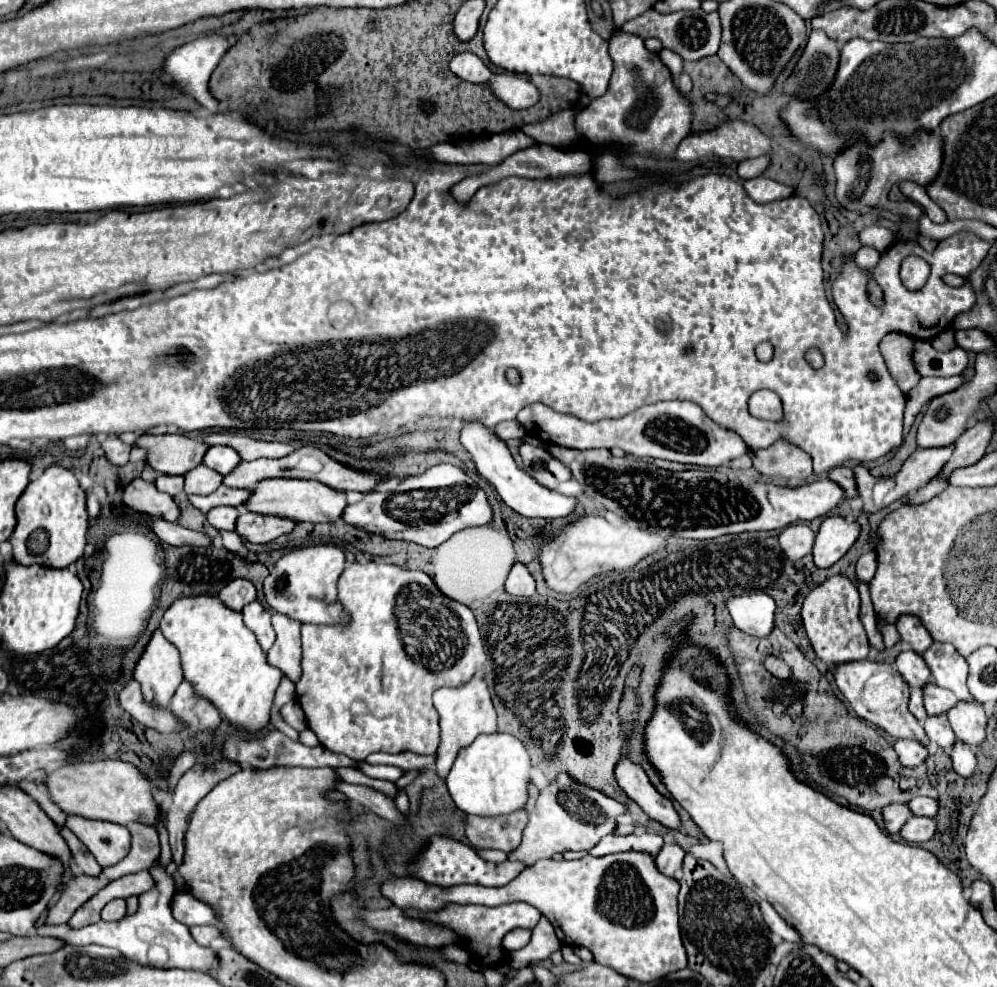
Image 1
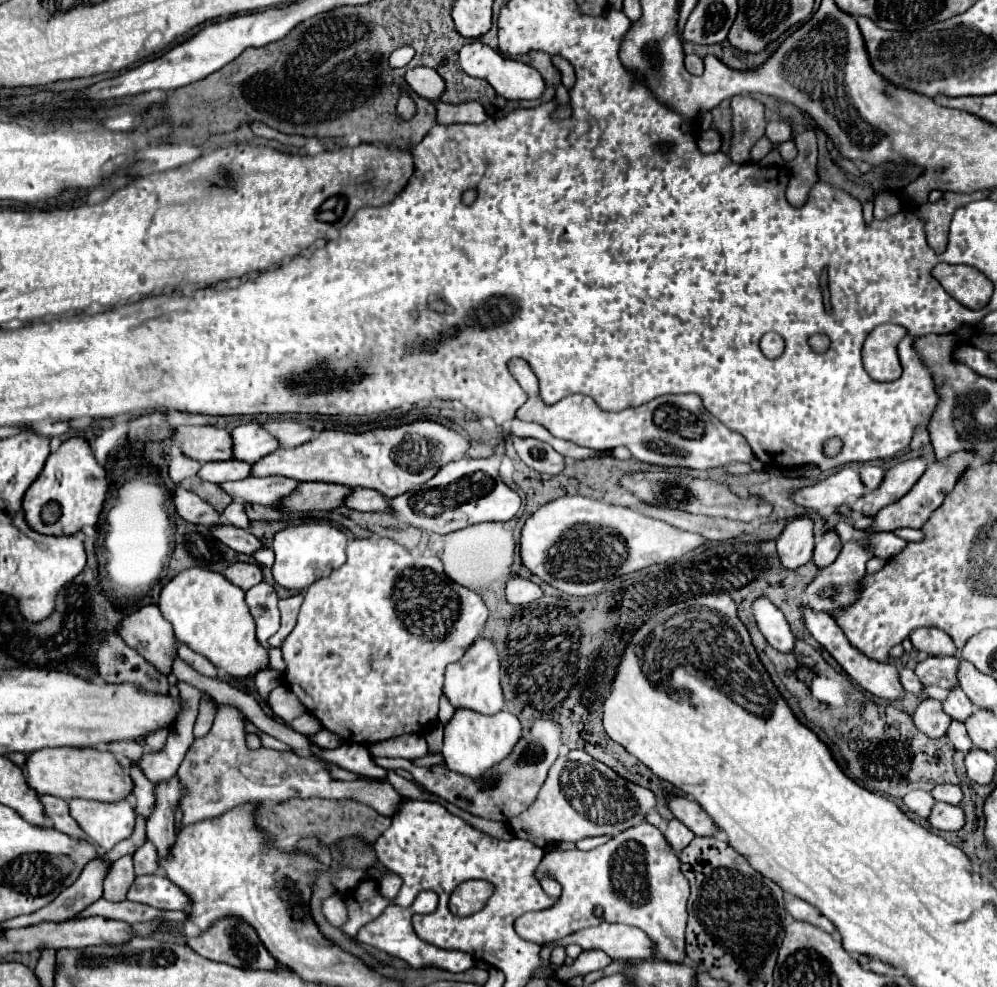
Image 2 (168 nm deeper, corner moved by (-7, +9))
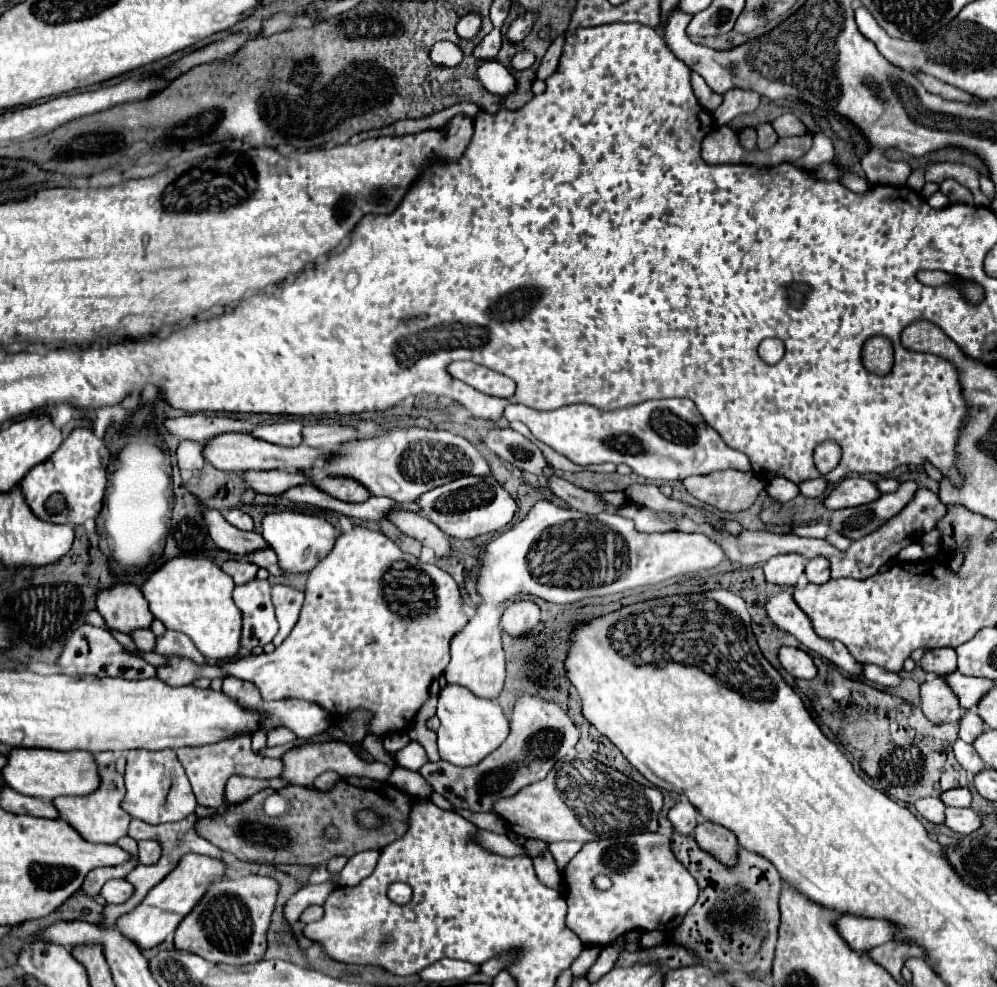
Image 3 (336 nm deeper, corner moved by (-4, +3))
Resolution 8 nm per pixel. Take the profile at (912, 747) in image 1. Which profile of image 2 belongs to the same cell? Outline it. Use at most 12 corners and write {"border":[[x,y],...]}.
{"border":[[924,699],[914,725],[930,739],[944,737],[952,719],[942,703]]}

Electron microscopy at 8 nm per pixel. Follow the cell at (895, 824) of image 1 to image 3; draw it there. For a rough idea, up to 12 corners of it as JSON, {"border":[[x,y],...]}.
{"border":[[925,797],[915,807],[931,823],[943,823],[945,807],[937,797]]}

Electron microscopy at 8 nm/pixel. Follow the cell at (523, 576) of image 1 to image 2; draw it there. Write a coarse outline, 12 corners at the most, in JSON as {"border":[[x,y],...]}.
{"border":[[512,575],[506,597],[512,605],[528,605],[542,589],[520,575]]}

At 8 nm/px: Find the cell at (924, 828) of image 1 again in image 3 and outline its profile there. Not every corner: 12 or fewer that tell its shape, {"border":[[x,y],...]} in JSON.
{"border":[[947,807],[945,825],[955,833],[975,833],[981,817],[975,809]]}

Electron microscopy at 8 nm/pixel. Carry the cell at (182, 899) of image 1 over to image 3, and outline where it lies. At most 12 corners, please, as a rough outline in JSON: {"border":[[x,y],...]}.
{"border":[[111,879],[101,889],[107,903],[123,903],[133,885],[125,879]]}

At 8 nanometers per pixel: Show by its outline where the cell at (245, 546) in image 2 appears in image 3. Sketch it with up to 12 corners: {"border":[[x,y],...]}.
{"border":[[271,547],[247,555],[271,575],[283,575],[277,555]]}

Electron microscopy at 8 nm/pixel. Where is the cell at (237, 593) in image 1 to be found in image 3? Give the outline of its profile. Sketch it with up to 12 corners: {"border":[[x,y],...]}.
{"border":[[245,559],[221,563],[237,585],[255,579],[259,567]]}

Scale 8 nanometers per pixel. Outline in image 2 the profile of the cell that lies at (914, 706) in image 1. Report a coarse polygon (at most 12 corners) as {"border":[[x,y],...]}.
{"border":[[912,669],[900,671],[904,689],[920,695],[924,685]]}

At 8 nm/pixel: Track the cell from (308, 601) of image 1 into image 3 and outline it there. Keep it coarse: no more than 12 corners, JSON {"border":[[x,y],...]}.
{"border":[[267,513],[261,535],[285,573],[311,571],[331,551],[327,519]]}

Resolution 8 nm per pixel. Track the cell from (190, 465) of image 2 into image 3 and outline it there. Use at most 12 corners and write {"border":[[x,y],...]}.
{"border":[[183,439],[177,449],[179,469],[205,465],[205,443]]}

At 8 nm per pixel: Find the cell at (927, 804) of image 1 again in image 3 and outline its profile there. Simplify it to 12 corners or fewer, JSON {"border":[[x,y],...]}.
{"border":[[949,789],[941,795],[949,807],[967,807],[971,791]]}

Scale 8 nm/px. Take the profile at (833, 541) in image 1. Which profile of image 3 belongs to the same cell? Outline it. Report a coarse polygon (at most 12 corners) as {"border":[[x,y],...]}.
{"border":[[815,557],[805,575],[811,583],[823,585],[829,577],[829,561]]}

